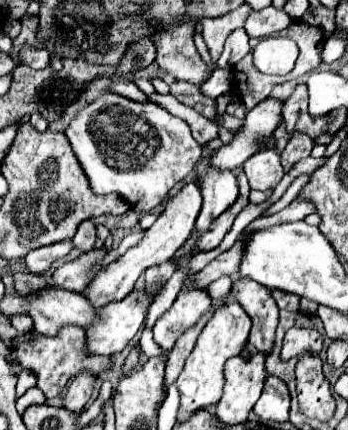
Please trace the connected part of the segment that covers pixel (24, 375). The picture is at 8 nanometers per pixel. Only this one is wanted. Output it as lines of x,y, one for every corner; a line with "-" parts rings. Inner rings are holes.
20,368
20,375
17,382
17,395
16,399
22,396
22,392
36,386
36,374
32,370
26,370
26,368

